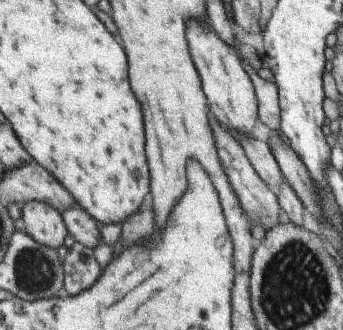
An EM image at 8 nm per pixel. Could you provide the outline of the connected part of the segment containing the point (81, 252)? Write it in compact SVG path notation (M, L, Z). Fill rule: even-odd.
M74 242L63 261L63 290L69 296L93 284L99 276L99 265L94 259L93 250Z

